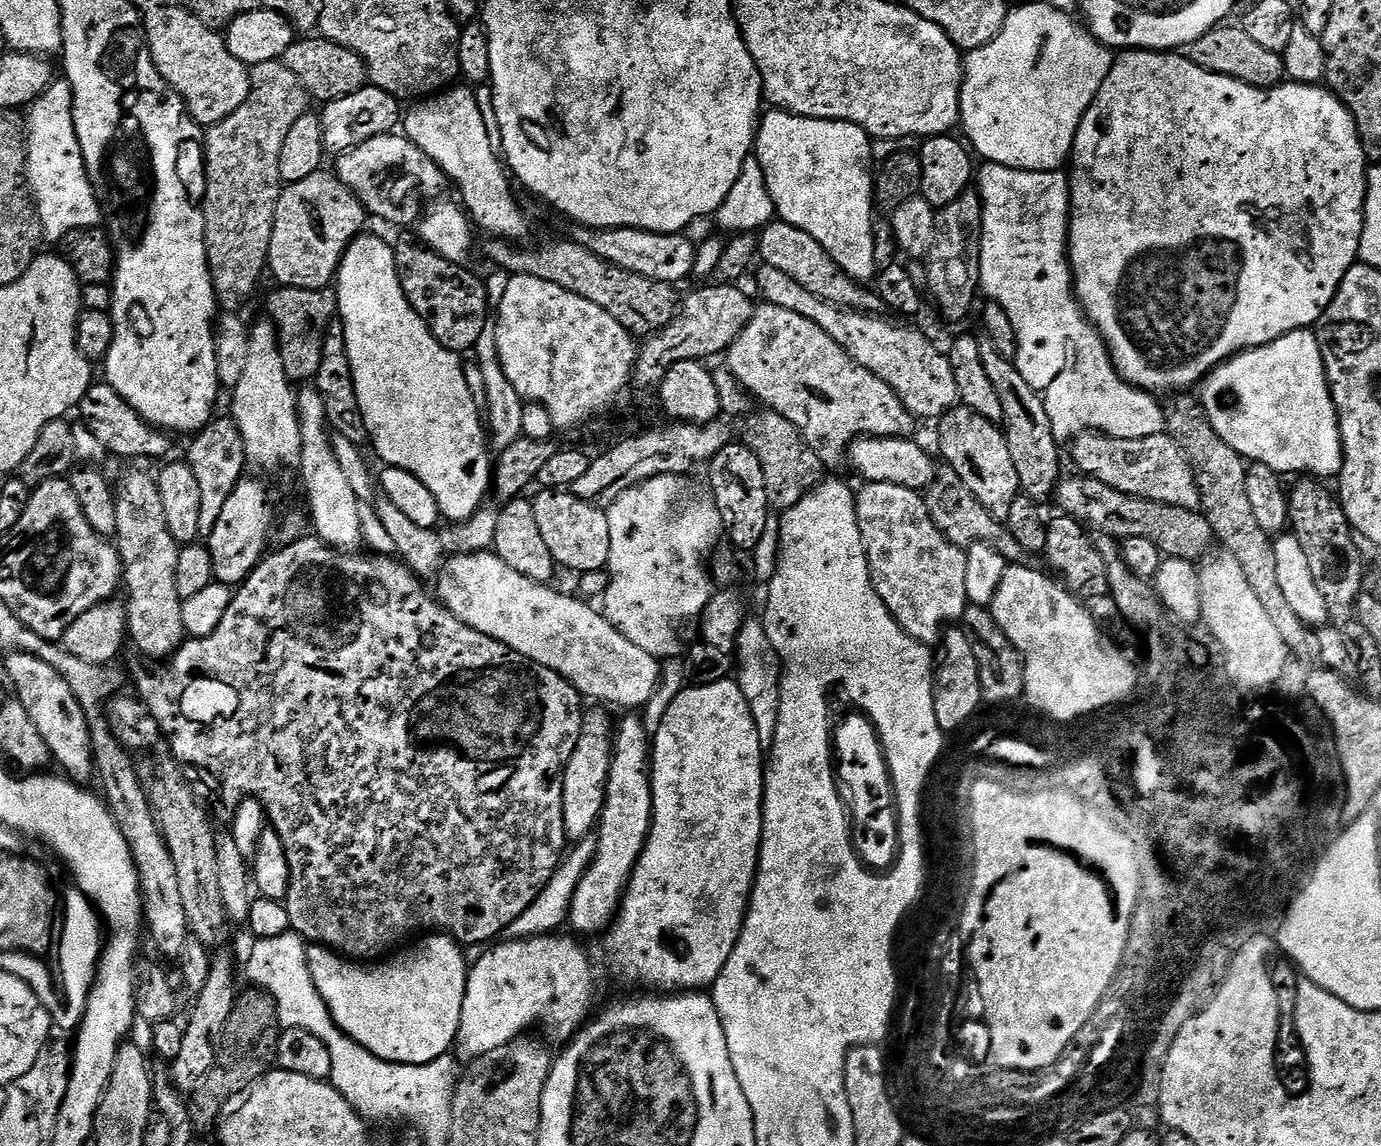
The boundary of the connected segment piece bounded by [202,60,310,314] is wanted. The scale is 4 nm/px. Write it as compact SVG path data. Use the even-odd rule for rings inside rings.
M280 60L253 64L250 71L252 89L246 102L242 102L242 106L238 106L238 110L234 110L230 118L211 125L202 141L204 147L202 207L208 265L212 275L212 285L216 291L217 305L228 314L239 313L240 307L255 294L260 279L266 276L274 214L282 187L278 174L278 157L281 156L282 146L286 143L286 134L290 134L294 122L298 122L298 118L302 118L310 108L307 90L302 86L302 82L298 82L294 70L287 68Z

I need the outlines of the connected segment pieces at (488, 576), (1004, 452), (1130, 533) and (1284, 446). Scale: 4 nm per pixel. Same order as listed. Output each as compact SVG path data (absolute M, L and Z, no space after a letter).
M495 551L475 552L469 556L452 556L451 559L443 565L442 571L439 573L440 593L438 599L444 607L449 608L453 614L458 617L466 626L470 626L474 630L478 630L482 634L486 634L490 638L494 638L498 642L502 642L507 648L512 648L518 654L522 654L526 658L530 658L534 662L538 662L542 666L546 666L550 670L554 670L558 675L568 679L577 690L580 691L581 697L587 698L592 702L599 702L601 705L609 706L608 704L617 704L620 708L628 708L624 710L640 710L647 704L648 699L656 692L656 688L660 684L660 673L662 664L659 659L650 654L646 654L646 650L642 650L639 646L634 646L634 642L630 642L630 638L623 636L617 628L612 625L599 611L596 612L591 608L591 603L585 602L583 599L575 600L572 596L563 596L560 592L555 592L554 587L548 584L536 584L530 578L524 577L522 574L508 566L506 562L496 555Z
M963 406L952 408L938 421L940 427L940 452L944 455L943 463L958 474L958 478L990 510L994 519L1007 521L1010 506L1014 498L1022 495L1018 482L1018 469L1010 459L1010 446L1006 446L1003 427L990 418L982 418L982 414L974 414L974 410Z
M1072 474L1072 477L1061 479L1056 486L1054 493L1055 503L1060 503L1059 511L1065 516L1072 516L1075 520L1079 520L1081 524L1089 529L1095 530L1101 536L1110 536L1125 540L1126 538L1150 538L1150 542L1154 542L1154 546L1158 546L1158 550L1165 557L1173 560L1191 560L1200 562L1209 555L1208 543L1213 543L1214 533L1210 522L1205 518L1203 511L1186 510L1182 506L1166 506L1162 502L1150 502L1146 498L1138 498L1137 496L1127 496L1118 490L1114 490L1110 486L1106 486L1106 482L1098 482L1092 476L1083 476L1080 474Z
M1300 328L1297 332L1291 332L1274 342L1264 344L1261 348L1248 348L1244 352L1237 352L1236 355L1219 364L1213 372L1209 372L1200 381L1198 385L1198 399L1200 407L1204 409L1205 414L1210 418L1210 426L1214 426L1214 430L1218 430L1218 438L1222 438L1222 442L1226 442L1226 446L1233 448L1239 456L1243 456L1245 461L1254 464L1265 464L1270 466L1270 470L1281 474L1300 472L1296 474L1307 474L1312 478L1325 478L1324 476L1339 477L1344 465L1344 447L1342 446L1342 434L1340 433L1340 419L1336 413L1334 398L1326 378L1326 370L1322 362L1322 350L1316 341L1315 331Z

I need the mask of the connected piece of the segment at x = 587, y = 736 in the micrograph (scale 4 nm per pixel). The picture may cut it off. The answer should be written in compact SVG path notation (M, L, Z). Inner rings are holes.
M603 707L593 708L596 708L593 712L592 709L585 711L582 734L578 738L578 746L574 746L574 754L566 766L562 782L562 818L566 822L568 839L572 842L589 839L597 831L610 778L614 720L612 724Z

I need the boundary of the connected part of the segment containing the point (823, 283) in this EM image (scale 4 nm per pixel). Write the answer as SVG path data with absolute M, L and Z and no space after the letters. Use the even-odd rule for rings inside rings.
M773 222L759 229L758 239L760 241L759 259L764 264L774 266L776 270L786 270L786 274L790 274L794 282L806 286L810 294L818 294L818 298L831 304L857 308L860 312L875 313L881 307L880 297L875 291L848 277L834 262L834 258L830 258L830 254L826 254L826 250L822 250L822 246L818 246L818 242L810 238L810 234L806 234L806 230L798 230L783 222Z

